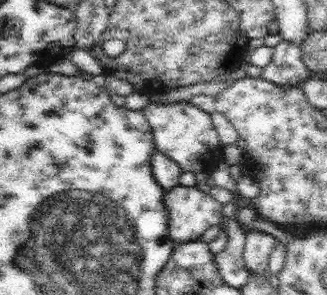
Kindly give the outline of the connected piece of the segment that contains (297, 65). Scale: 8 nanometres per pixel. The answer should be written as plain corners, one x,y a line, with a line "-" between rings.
282,40
276,47
269,62
261,69
261,77
276,85
300,87
310,77
310,69
303,62
302,47

